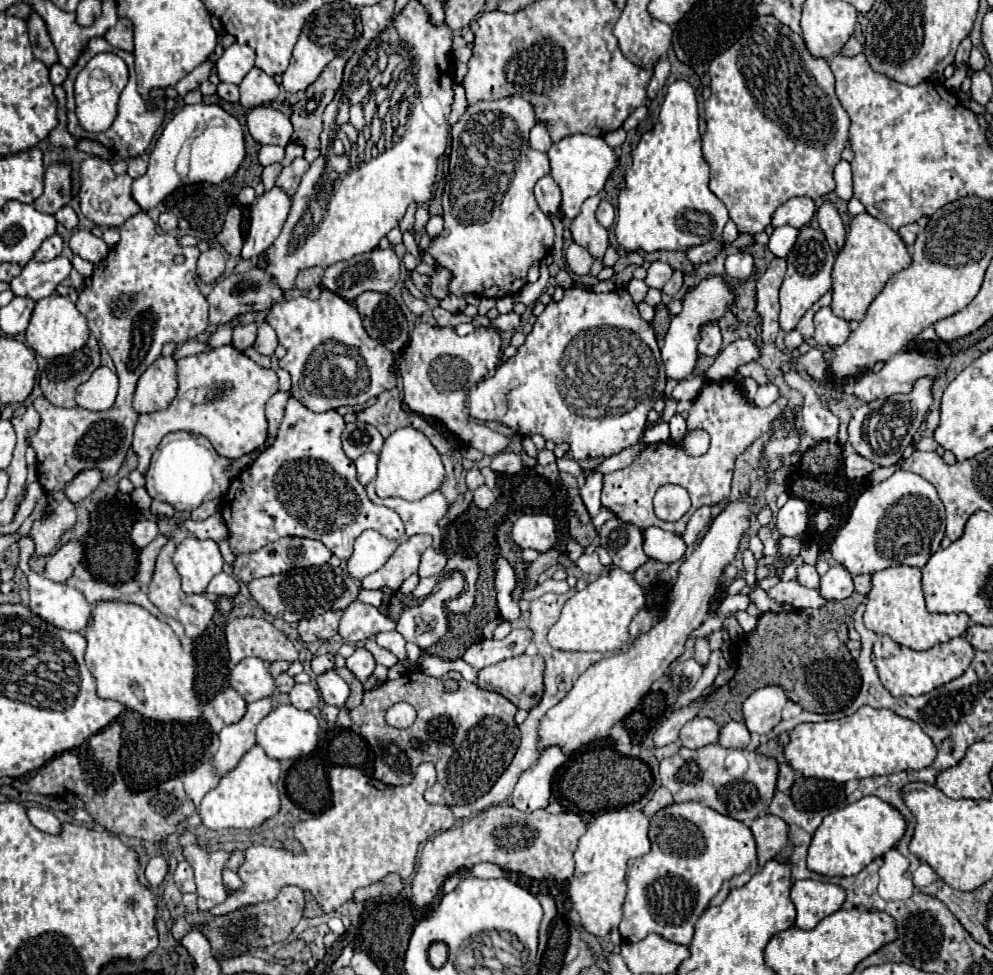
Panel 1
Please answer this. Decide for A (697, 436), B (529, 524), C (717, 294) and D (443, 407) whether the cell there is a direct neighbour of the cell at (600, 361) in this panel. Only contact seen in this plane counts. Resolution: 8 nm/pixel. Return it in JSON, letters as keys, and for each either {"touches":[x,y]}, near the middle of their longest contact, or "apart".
{"A":"apart","B":"apart","C":{"touches":[662,361]},"D":{"touches":[474,386]}}

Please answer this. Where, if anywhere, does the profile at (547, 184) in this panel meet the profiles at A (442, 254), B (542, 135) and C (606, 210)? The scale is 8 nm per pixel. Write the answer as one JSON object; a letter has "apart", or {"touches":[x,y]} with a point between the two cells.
{"A":{"touches":[534,195]},"B":"apart","C":"apart"}

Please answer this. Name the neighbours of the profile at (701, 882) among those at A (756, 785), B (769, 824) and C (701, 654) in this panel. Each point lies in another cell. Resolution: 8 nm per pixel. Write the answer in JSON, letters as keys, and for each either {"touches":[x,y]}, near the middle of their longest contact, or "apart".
{"A":{"touches":[713,809]},"B":{"touches":[755,844]},"C":"apart"}

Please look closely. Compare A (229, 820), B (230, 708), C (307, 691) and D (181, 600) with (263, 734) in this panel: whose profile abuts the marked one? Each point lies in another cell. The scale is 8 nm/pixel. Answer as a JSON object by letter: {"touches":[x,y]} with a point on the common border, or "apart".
{"A":{"touches":[265,753]},"B":"apart","C":{"touches":[296,707]},"D":"apart"}

